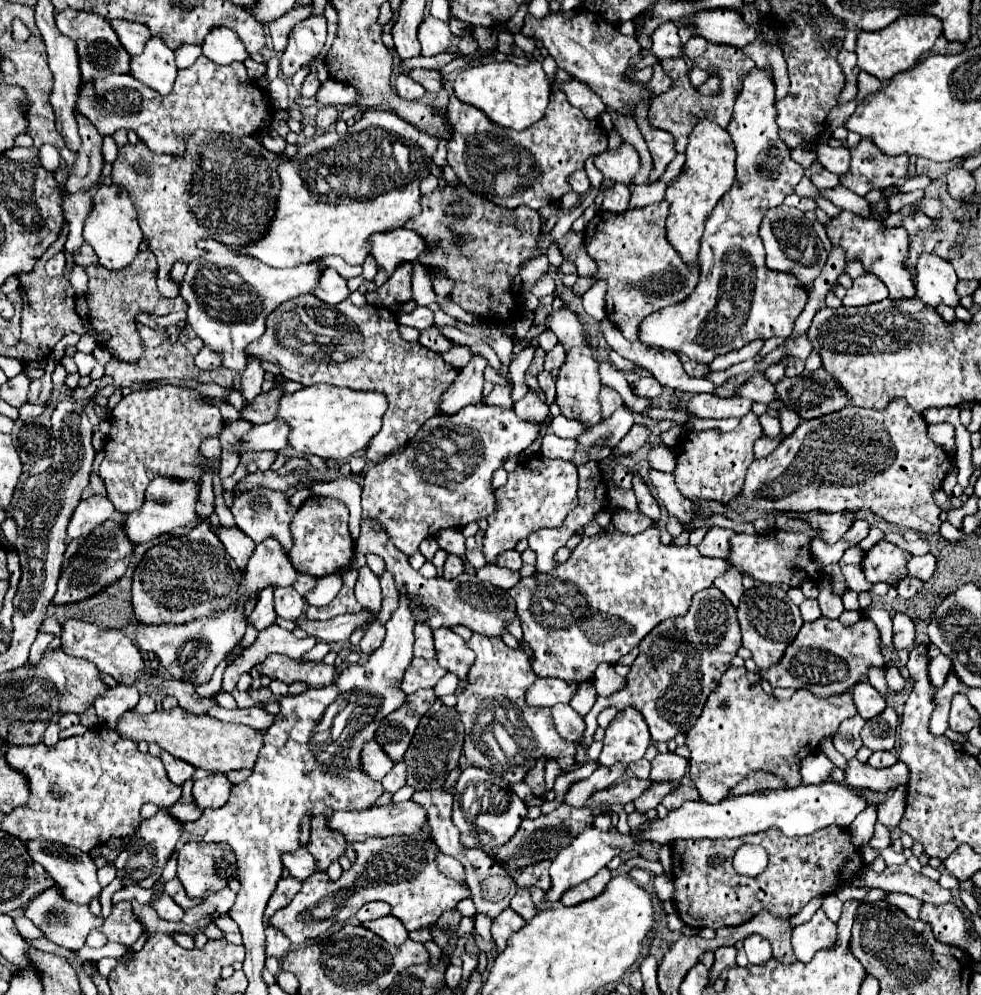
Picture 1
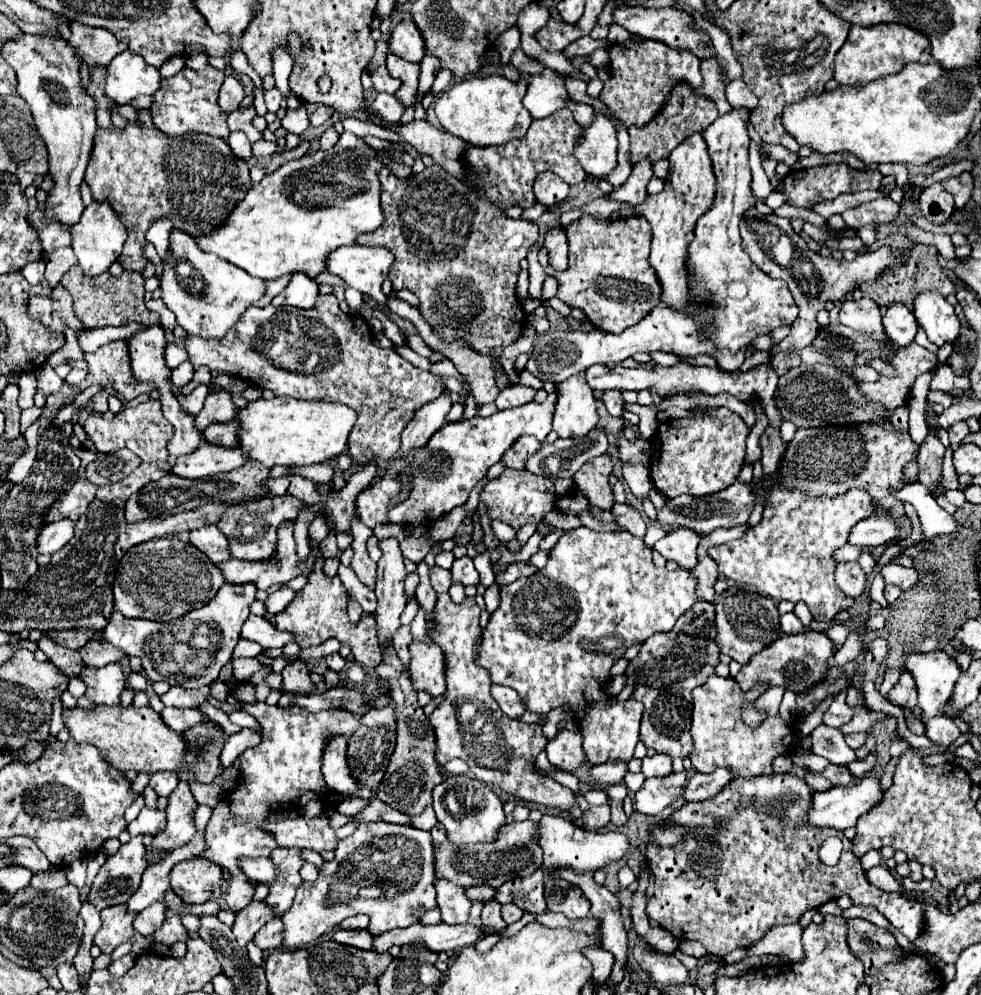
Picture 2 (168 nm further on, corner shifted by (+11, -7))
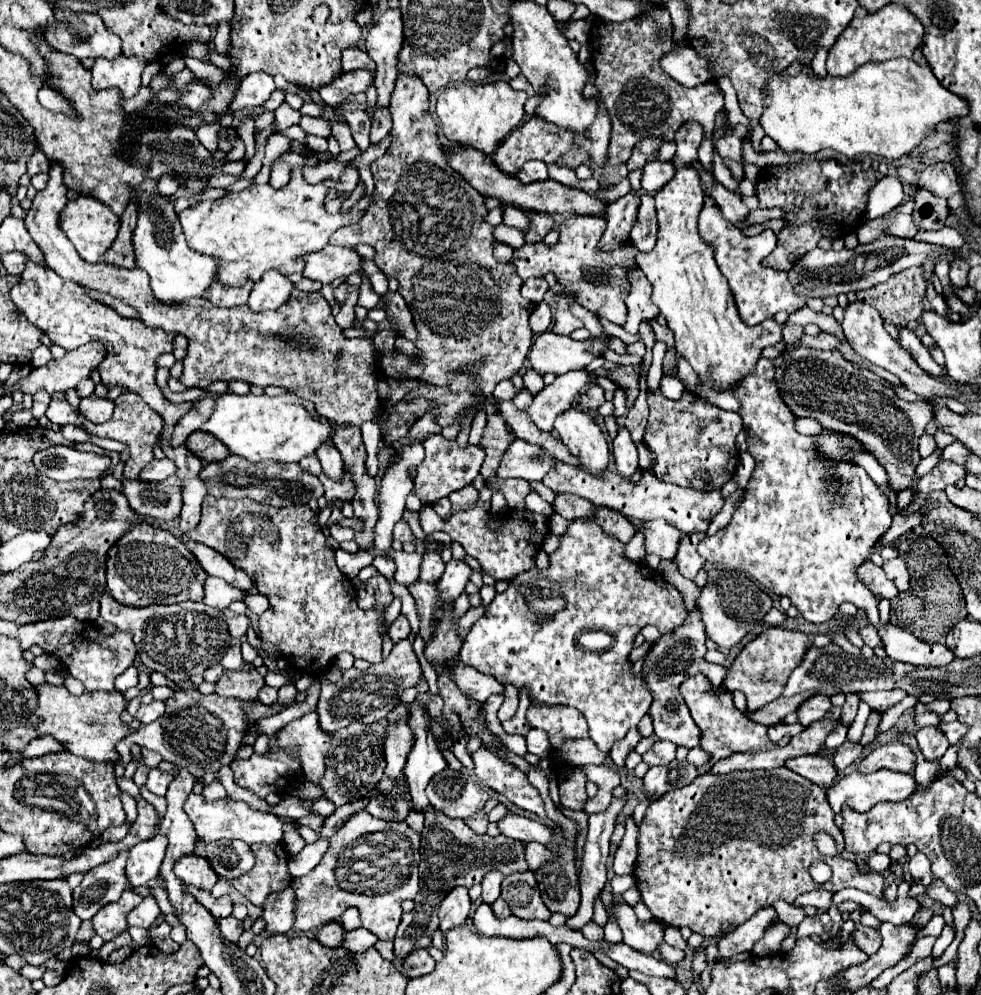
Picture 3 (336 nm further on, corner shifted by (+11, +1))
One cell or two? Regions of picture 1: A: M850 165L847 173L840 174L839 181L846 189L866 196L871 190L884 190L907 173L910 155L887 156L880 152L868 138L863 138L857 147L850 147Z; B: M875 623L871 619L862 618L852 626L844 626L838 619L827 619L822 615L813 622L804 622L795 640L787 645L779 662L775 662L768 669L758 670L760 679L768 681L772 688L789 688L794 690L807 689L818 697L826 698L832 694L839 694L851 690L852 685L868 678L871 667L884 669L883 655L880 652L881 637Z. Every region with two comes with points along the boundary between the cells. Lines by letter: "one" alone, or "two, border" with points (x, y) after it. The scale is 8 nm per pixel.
A: one
B: one

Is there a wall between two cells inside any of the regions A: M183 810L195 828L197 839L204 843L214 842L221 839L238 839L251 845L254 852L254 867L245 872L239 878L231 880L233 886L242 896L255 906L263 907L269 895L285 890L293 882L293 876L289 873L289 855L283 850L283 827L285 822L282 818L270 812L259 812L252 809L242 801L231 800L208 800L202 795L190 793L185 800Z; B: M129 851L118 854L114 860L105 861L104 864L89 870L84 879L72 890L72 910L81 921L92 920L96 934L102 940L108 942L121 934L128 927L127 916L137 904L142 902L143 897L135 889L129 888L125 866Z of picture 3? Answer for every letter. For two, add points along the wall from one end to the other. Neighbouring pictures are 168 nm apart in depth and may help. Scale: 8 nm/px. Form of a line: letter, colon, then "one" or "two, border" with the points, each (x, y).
A: two, border (280, 843), (254, 842), (250, 844)
B: two, border (127, 886), (117, 900), (106, 903), (91, 919)

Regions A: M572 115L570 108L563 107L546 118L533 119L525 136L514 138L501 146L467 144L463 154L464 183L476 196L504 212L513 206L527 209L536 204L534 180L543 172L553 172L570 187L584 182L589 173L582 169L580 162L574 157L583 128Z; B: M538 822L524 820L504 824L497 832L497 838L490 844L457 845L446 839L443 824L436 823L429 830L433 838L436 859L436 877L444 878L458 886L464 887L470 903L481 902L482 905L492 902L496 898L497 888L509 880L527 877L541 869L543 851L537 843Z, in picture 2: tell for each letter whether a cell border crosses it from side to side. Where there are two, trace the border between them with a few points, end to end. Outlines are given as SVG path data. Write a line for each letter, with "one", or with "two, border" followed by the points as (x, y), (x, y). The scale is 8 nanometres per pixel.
A: one
B: two, border (464, 887), (488, 884), (496, 889)

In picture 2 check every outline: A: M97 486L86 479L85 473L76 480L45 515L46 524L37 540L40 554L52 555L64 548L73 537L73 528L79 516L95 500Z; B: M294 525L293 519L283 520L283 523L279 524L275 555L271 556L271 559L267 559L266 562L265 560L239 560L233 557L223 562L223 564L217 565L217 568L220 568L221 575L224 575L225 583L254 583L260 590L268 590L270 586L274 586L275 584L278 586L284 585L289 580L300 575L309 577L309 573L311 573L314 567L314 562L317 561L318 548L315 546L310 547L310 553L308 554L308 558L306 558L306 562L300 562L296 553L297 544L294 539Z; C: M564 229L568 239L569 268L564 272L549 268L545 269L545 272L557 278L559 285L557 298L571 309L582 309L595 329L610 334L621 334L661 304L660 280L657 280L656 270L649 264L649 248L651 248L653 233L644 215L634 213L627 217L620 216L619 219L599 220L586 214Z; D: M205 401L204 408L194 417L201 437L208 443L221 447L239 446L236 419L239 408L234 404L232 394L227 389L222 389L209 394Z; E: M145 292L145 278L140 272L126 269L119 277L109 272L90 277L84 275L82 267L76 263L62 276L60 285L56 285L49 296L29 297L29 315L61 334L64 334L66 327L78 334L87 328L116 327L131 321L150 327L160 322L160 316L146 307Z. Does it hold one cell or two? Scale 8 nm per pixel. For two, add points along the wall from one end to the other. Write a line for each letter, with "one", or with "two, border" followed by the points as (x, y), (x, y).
A: two, border (74, 520), (63, 518), (46, 523)
B: one
C: one
D: two, border (235, 418), (233, 417), (225, 421), (214, 421), (201, 433)
E: two, border (60, 285), (69, 293), (73, 312), (85, 328)

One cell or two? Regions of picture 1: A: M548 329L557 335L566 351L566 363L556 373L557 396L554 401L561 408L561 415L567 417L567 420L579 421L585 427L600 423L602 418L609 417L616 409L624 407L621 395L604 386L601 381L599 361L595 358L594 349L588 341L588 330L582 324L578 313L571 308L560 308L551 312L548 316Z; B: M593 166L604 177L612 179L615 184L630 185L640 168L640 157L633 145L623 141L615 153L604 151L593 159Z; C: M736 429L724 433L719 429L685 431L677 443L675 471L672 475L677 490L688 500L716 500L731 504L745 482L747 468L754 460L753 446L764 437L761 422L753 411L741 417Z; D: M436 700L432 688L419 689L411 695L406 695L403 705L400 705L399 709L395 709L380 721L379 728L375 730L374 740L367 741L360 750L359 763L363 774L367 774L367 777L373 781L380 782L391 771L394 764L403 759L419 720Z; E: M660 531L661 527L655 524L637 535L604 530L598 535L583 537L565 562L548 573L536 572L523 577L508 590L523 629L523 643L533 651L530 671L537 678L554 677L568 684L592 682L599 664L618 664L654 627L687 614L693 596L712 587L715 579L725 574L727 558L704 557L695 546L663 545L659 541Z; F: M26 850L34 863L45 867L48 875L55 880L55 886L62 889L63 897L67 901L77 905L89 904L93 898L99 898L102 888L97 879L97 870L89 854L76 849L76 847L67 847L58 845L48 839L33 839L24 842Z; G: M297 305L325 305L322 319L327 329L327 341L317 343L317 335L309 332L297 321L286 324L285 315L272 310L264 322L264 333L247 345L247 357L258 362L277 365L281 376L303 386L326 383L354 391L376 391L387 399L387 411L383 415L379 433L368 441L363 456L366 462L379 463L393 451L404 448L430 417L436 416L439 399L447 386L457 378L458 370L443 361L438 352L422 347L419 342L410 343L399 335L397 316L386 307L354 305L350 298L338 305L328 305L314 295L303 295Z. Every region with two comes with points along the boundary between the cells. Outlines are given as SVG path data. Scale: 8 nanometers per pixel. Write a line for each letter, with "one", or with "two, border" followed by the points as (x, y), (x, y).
A: two, border (604, 386), (599, 392), (602, 417)
B: one
C: one
D: two, border (374, 739), (383, 751), (394, 763)
E: one
F: one
G: one

